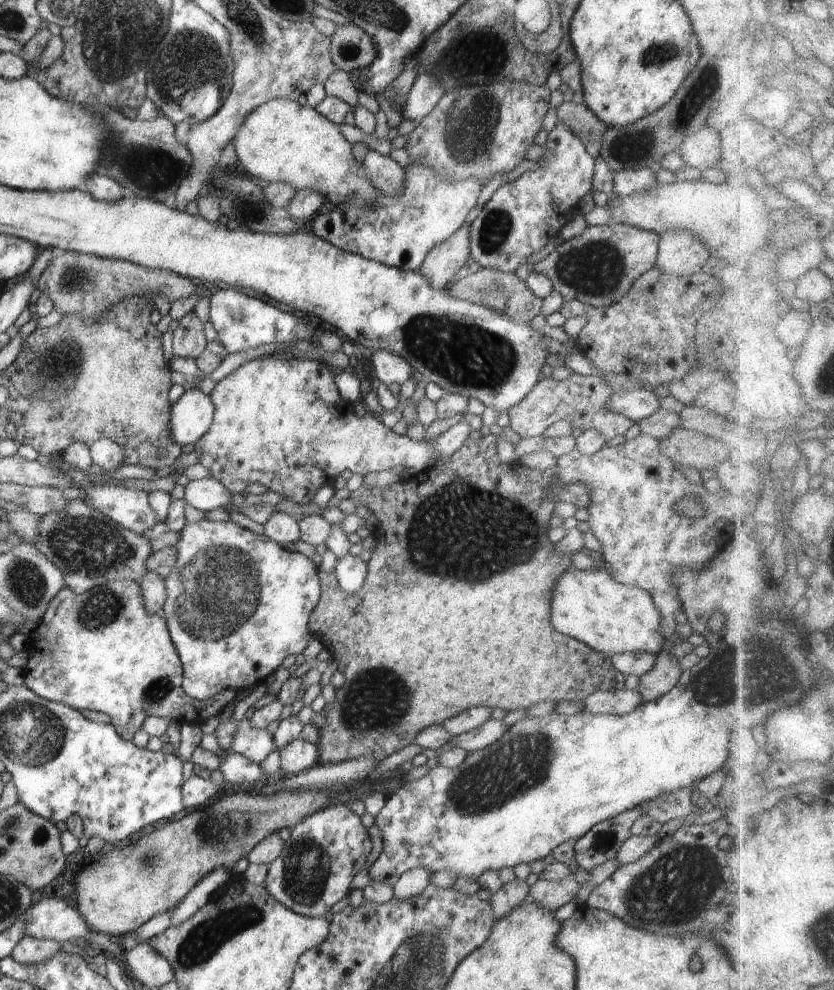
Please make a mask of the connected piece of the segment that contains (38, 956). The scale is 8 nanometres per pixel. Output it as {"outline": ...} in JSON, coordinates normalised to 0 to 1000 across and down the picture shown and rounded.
{"outline":[[[29,945],[11,966],[24,974],[48,974],[53,970],[60,970],[73,958],[74,953],[67,949]]]}

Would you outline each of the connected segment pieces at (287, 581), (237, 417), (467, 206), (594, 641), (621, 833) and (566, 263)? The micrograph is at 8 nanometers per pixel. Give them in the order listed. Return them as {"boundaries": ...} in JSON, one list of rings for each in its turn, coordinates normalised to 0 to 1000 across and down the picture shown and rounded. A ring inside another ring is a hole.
{"boundaries":[[[[242,524],[233,528],[223,528],[216,536],[216,545],[209,552],[211,554],[211,570],[206,578],[197,584],[197,594],[199,594],[199,606],[194,612],[194,624],[201,630],[201,638],[206,644],[206,651],[211,653],[211,659],[218,668],[219,689],[218,697],[221,701],[235,707],[254,705],[264,698],[276,696],[290,699],[306,695],[317,690],[319,685],[333,677],[333,673],[341,669],[341,666],[348,662],[362,661],[369,653],[372,644],[376,643],[371,635],[371,624],[375,614],[381,610],[385,601],[384,574],[369,564],[355,557],[347,557],[332,547],[325,546],[319,541],[305,539],[300,535],[289,533],[281,526],[252,526]]],[[[333,358],[300,364],[293,366],[266,384],[259,386],[251,401],[258,410],[257,422],[249,436],[245,437],[245,440],[241,440],[231,449],[240,468],[249,473],[257,484],[278,498],[295,497],[295,493],[297,493],[300,489],[309,488],[317,491],[317,493],[321,493],[321,495],[336,499],[342,505],[348,505],[363,511],[375,506],[376,501],[386,491],[398,490],[403,481],[412,477],[412,475],[420,475],[422,478],[434,479],[438,482],[440,479],[465,477],[465,475],[470,475],[470,473],[478,471],[496,473],[499,478],[523,471],[520,465],[523,465],[525,461],[520,461],[520,453],[518,453],[516,446],[499,446],[487,439],[474,438],[470,433],[466,433],[458,427],[457,422],[447,417],[441,417],[436,420],[426,419],[424,406],[414,405],[410,400],[408,400],[403,392],[402,379],[396,375],[396,372],[393,374],[393,368],[388,368],[386,365],[366,362],[360,363]]],[[[496,164],[489,168],[486,180],[484,192],[477,198],[460,198],[453,193],[451,202],[446,204],[446,214],[434,216],[429,212],[429,208],[420,208],[415,214],[410,214],[408,210],[390,210],[369,224],[367,231],[398,248],[434,259],[439,263],[450,263],[456,267],[463,267],[463,269],[484,272],[487,275],[500,273],[506,269],[513,255],[525,246],[535,244],[547,232],[555,228],[561,214],[572,208],[573,198],[582,186],[578,186],[573,179],[571,182],[566,182],[564,179],[561,182],[537,184],[537,182],[528,180],[511,164]]],[[[718,567],[718,569],[719,571],[710,576],[683,574],[674,582],[667,582],[667,590],[662,590],[662,606],[659,606],[659,628],[664,636],[694,646],[715,659],[728,662],[753,659],[784,659],[788,662],[797,657],[802,652],[791,638],[793,620],[782,602],[772,595],[739,588],[723,568]]],[[[771,814],[745,820],[736,826],[718,830],[692,846],[688,852],[688,866],[693,877],[705,882],[727,871],[739,867],[749,847],[757,844],[755,835],[770,824]]],[[[739,224],[727,226],[727,228],[705,228],[698,236],[669,244],[662,256],[639,268],[639,274],[657,279],[664,287],[664,293],[673,297],[676,304],[694,303],[700,307],[716,310],[734,309],[751,299],[753,292],[758,291],[758,287],[767,279],[772,279],[773,275],[785,270],[790,246],[790,237],[761,228]]]]}

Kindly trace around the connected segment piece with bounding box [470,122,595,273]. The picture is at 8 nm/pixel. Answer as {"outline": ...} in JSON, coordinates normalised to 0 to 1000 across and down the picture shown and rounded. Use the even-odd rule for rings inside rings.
{"outline":[[[668,123],[664,131],[656,135],[650,166],[643,172],[631,173],[614,184],[602,187],[578,209],[574,217],[564,226],[564,259],[580,272],[592,272],[616,276],[631,266],[640,255],[652,251],[659,242],[669,241],[677,226],[688,220],[688,212],[700,198],[710,196],[713,160],[705,156],[695,140],[674,123]]]}

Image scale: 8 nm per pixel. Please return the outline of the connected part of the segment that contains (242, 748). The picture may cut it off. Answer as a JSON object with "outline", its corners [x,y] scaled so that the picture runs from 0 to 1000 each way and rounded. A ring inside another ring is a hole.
{"outline":[[[291,724],[285,728],[285,737],[281,741],[276,758],[305,772],[312,772],[319,764],[331,759],[331,749],[329,749],[329,742],[320,736],[309,737],[300,731],[300,726]]]}

